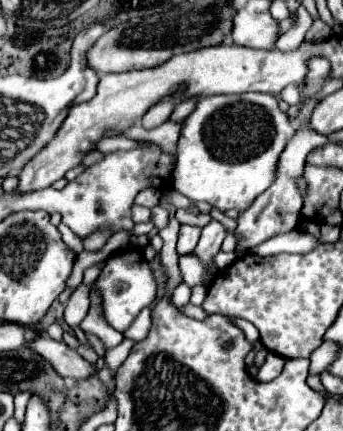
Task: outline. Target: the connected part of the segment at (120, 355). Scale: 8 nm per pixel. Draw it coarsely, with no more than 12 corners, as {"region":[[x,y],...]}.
{"region":[[123,340],[105,352],[105,364],[117,372],[133,348],[133,340]]}

